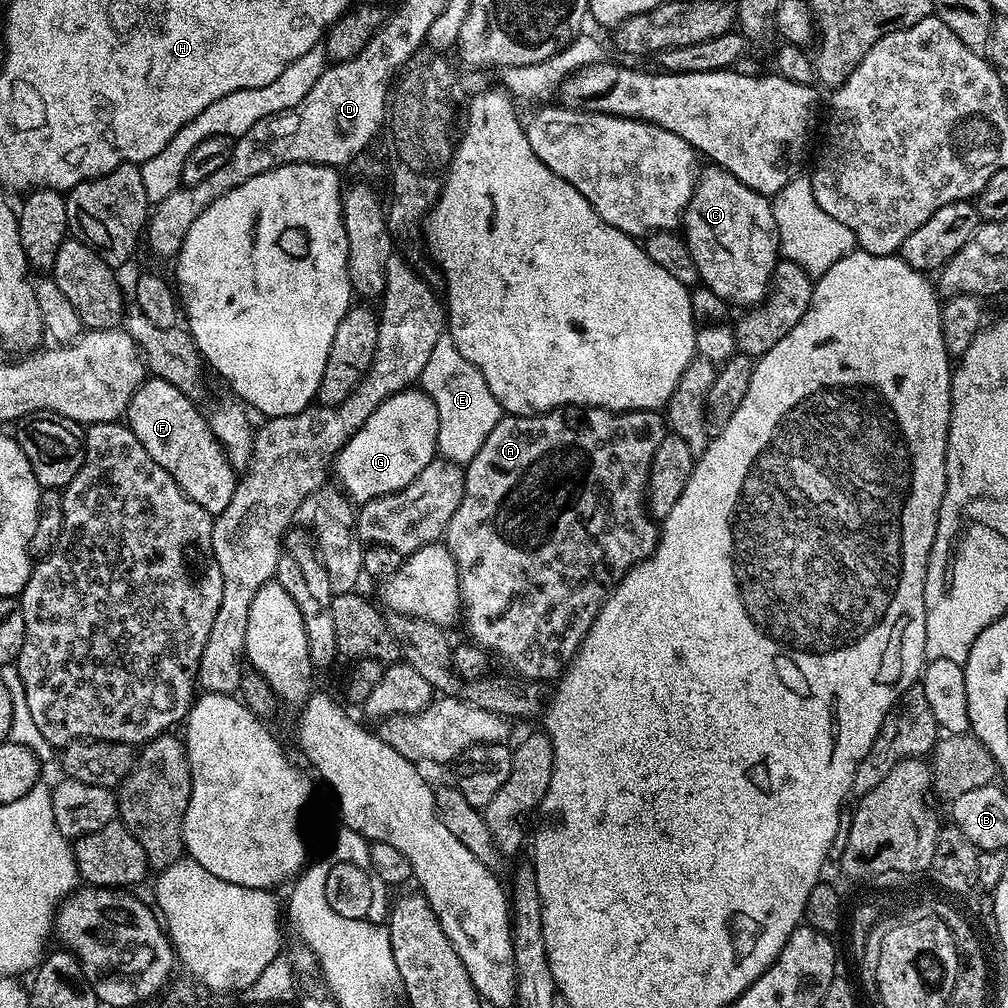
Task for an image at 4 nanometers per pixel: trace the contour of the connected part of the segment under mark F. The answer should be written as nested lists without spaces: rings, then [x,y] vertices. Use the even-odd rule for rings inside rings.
[[[155,378],[145,379],[143,384],[130,398],[126,423],[132,433],[146,446],[146,454],[158,462],[178,482],[178,486],[202,510],[212,517],[220,515],[226,506],[230,506],[230,498],[234,498],[237,469],[228,461],[224,448],[212,433],[212,425],[199,412],[197,405],[178,386],[170,386],[170,382]]]

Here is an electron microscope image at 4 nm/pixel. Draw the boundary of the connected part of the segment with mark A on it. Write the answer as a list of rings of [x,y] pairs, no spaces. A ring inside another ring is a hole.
[[[581,407],[579,410],[542,412],[535,416],[501,415],[498,426],[490,430],[490,438],[482,442],[482,450],[478,450],[478,454],[474,454],[472,461],[464,468],[462,502],[458,510],[454,510],[454,518],[450,518],[448,528],[443,534],[450,554],[458,566],[462,625],[468,631],[467,639],[471,643],[477,644],[493,657],[501,656],[516,671],[513,673],[525,680],[552,682],[563,673],[576,656],[590,626],[596,621],[609,592],[635,564],[641,564],[656,553],[660,534],[657,521],[648,514],[648,475],[654,462],[654,450],[662,446],[664,435],[666,420],[659,411],[609,412],[607,408]]]

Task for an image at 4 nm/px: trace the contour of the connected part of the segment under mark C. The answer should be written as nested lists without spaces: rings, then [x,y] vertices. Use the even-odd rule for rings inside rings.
[[[708,166],[701,171],[694,194],[684,211],[682,221],[682,239],[688,245],[694,258],[694,266],[698,266],[698,274],[703,287],[714,290],[718,298],[727,300],[729,305],[741,304],[741,309],[748,310],[759,305],[770,291],[772,271],[780,256],[780,239],[774,222],[772,201],[767,196],[750,190],[734,174],[724,168]]]

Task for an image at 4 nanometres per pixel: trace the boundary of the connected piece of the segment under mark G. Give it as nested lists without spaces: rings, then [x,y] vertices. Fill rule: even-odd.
[[[405,390],[383,400],[378,410],[374,410],[374,414],[370,414],[363,426],[348,439],[335,458],[334,476],[340,479],[339,487],[352,504],[359,506],[410,486],[410,482],[414,482],[414,478],[426,470],[428,463],[437,459],[437,442],[438,410],[434,410],[434,402],[422,390]]]

